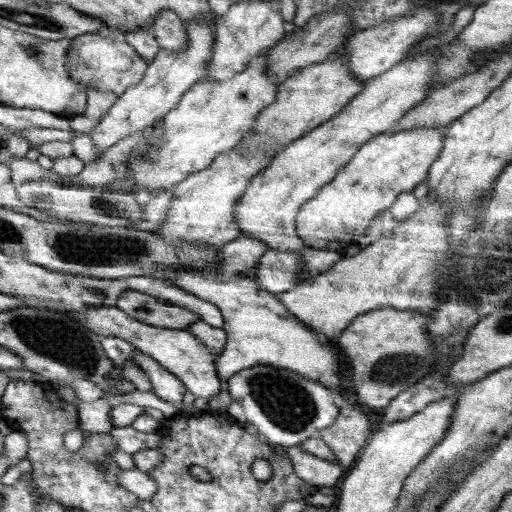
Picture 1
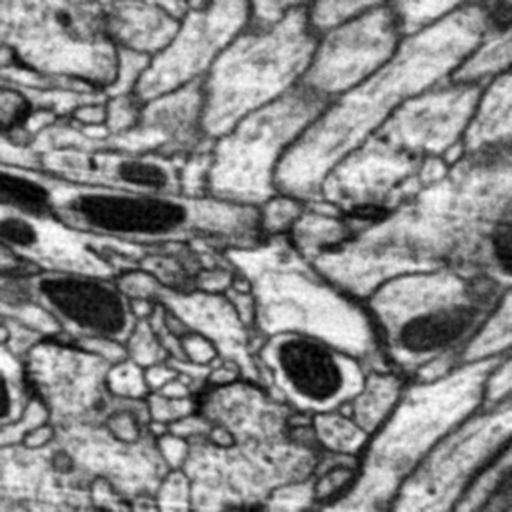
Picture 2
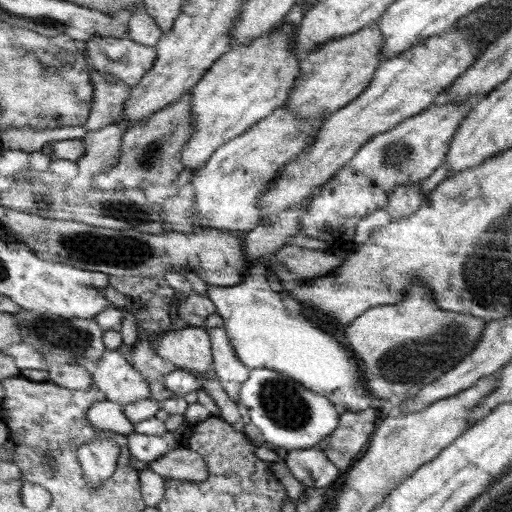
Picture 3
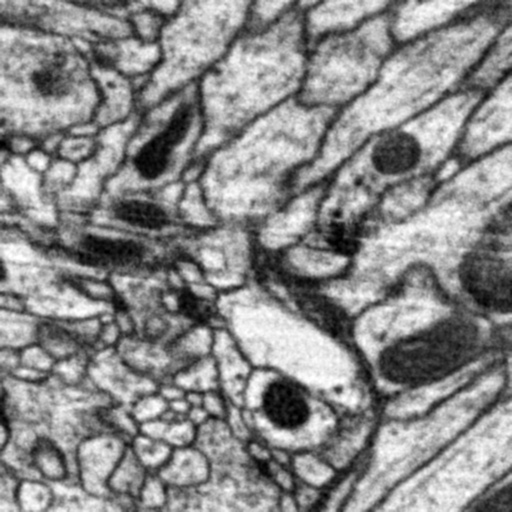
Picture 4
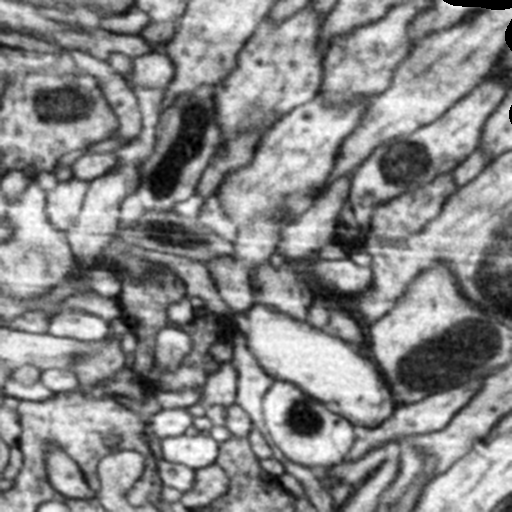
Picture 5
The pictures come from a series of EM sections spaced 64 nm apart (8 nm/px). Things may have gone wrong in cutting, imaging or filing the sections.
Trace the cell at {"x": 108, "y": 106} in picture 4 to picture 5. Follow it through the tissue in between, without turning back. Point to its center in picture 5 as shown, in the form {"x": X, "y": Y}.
{"x": 125, "y": 104}

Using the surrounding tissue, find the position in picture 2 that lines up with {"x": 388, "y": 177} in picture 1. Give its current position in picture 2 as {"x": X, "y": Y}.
{"x": 416, "y": 143}

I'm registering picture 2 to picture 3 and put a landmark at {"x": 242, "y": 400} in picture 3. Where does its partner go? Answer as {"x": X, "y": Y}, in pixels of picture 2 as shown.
{"x": 268, "y": 365}

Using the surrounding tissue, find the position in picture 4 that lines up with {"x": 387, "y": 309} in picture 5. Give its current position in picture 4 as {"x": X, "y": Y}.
{"x": 373, "y": 299}

